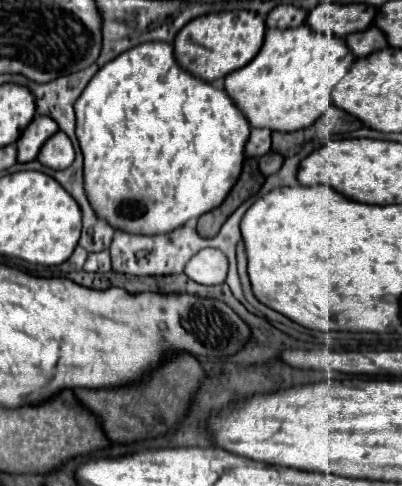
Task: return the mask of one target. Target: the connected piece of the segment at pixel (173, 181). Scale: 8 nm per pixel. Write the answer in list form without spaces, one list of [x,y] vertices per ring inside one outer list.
[[[152,42],[152,44],[140,44],[140,48],[132,48],[124,54],[120,54],[116,60],[108,62],[104,68],[96,72],[96,76],[88,82],[84,92],[74,104],[76,110],[76,138],[84,156],[84,192],[90,200],[90,206],[96,210],[98,218],[104,218],[106,224],[110,224],[116,230],[130,232],[130,234],[168,234],[180,226],[184,226],[190,218],[200,218],[202,214],[218,208],[218,204],[226,198],[230,188],[236,184],[242,162],[244,162],[244,144],[250,136],[250,124],[246,122],[244,114],[238,110],[238,106],[228,98],[224,90],[216,90],[212,84],[202,82],[200,78],[194,78],[192,74],[186,74],[174,60],[172,44],[164,42]]]

